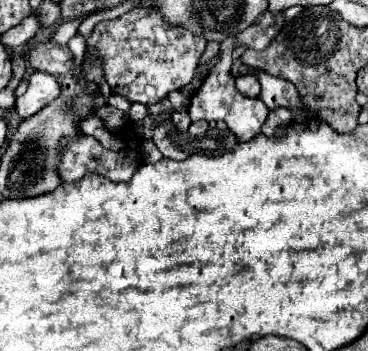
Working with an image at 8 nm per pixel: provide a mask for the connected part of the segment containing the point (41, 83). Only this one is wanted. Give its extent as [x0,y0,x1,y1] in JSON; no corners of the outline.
[16,72,60,118]

